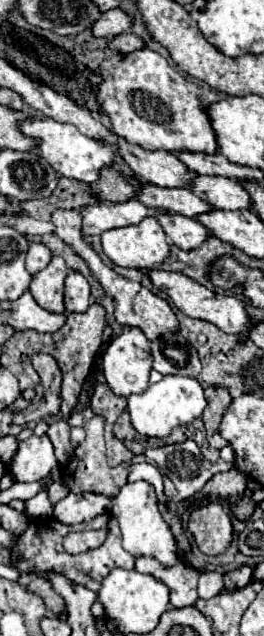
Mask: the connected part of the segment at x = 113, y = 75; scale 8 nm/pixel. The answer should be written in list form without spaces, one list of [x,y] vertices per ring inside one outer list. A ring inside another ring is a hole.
[[[138,49],[132,53],[110,55],[100,63],[100,77],[102,83],[96,89],[100,109],[110,117],[112,129],[126,141],[148,151],[216,151],[216,137],[212,133],[206,107],[212,101],[220,101],[220,95],[196,85],[190,77],[172,69],[156,51]]]

